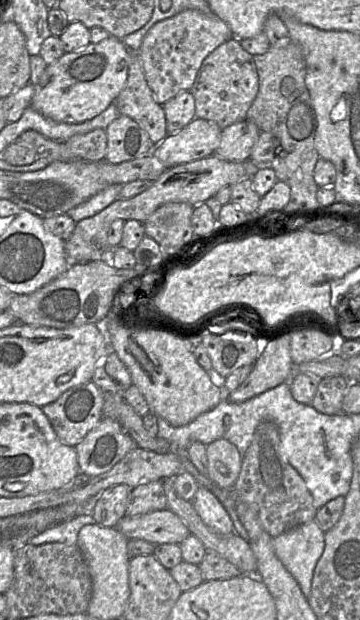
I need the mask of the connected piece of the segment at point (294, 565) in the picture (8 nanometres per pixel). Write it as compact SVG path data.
M312 520L272 540L276 556L296 579L305 597L311 593L314 569L325 547L324 537L325 532Z

